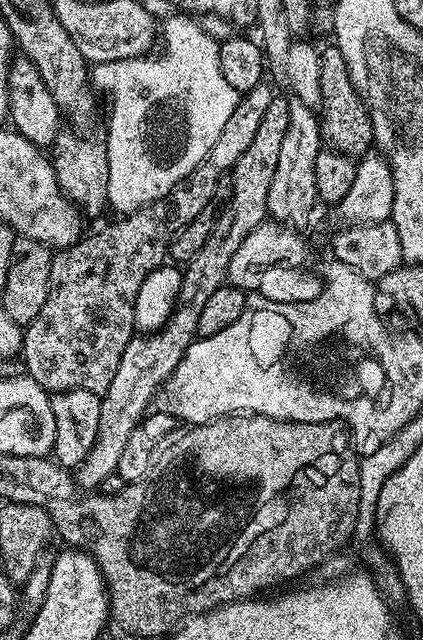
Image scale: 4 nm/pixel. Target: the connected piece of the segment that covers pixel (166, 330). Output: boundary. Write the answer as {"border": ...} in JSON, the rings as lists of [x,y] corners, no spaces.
{"border":[[[276,95],[272,99],[272,103],[268,103],[268,111],[264,111],[264,119],[261,120],[260,127],[256,130],[256,136],[252,138],[252,144],[248,146],[248,151],[244,151],[244,155],[240,155],[240,159],[234,164],[233,170],[229,174],[230,198],[227,199],[226,206],[223,207],[222,214],[218,217],[218,222],[215,220],[211,224],[208,239],[204,239],[204,247],[200,247],[200,251],[196,251],[196,255],[192,255],[192,259],[185,262],[182,269],[180,295],[176,299],[172,315],[159,329],[152,333],[134,336],[128,343],[128,347],[124,347],[124,355],[120,355],[120,367],[116,367],[116,375],[112,375],[112,383],[108,383],[108,391],[101,394],[102,406],[100,407],[100,425],[96,431],[96,443],[92,443],[92,451],[88,451],[88,455],[72,473],[72,477],[78,480],[82,491],[97,490],[102,487],[98,485],[104,484],[110,476],[113,478],[117,474],[120,454],[124,451],[125,444],[128,443],[128,435],[132,435],[134,428],[151,408],[150,400],[153,397],[155,400],[156,394],[166,384],[172,371],[176,369],[176,363],[180,363],[180,359],[184,359],[184,351],[188,351],[190,344],[198,337],[200,314],[206,301],[221,285],[227,284],[226,272],[232,263],[232,255],[236,255],[236,251],[240,251],[240,243],[244,243],[244,239],[248,239],[248,235],[252,231],[256,231],[256,227],[260,227],[262,221],[267,220],[268,187],[272,187],[272,175],[276,172],[276,162],[280,155],[282,140],[284,140],[284,130],[287,127],[288,100],[285,96]]]}

